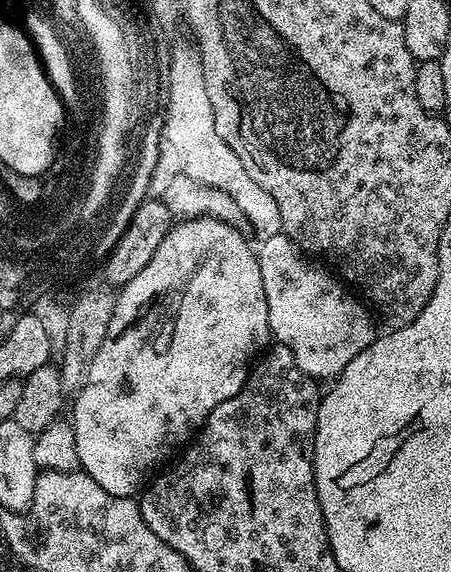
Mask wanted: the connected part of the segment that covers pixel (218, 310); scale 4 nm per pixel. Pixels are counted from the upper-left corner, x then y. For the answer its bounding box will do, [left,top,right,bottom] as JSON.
[72,217,272,496]

